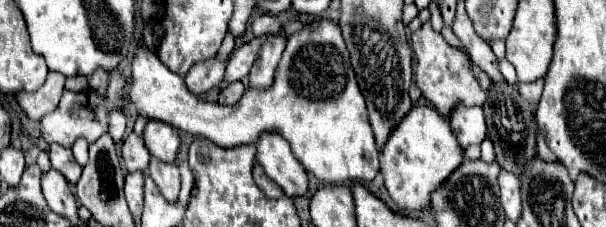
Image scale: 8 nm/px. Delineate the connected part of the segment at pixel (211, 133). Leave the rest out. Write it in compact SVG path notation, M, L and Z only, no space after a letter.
M316 19L300 33L290 35L284 55L278 63L272 87L268 87L264 91L246 89L242 99L230 107L222 107L218 103L208 103L208 101L194 97L186 89L184 79L178 77L176 73L168 71L168 67L164 67L164 63L160 63L160 59L154 55L154 51L148 51L148 49L140 49L132 61L128 99L130 99L130 107L136 115L146 117L148 121L158 119L158 121L170 123L192 135L206 137L220 147L256 143L256 139L262 131L274 131L290 143L292 153L302 163L302 167L324 183L346 183L346 181L356 181L356 179L372 181L380 167L376 141L372 135L372 127L368 123L364 95L360 95L360 87L356 83L356 77L354 77L354 71L350 65L350 55L348 55L346 43L342 39L340 27L330 19Z

